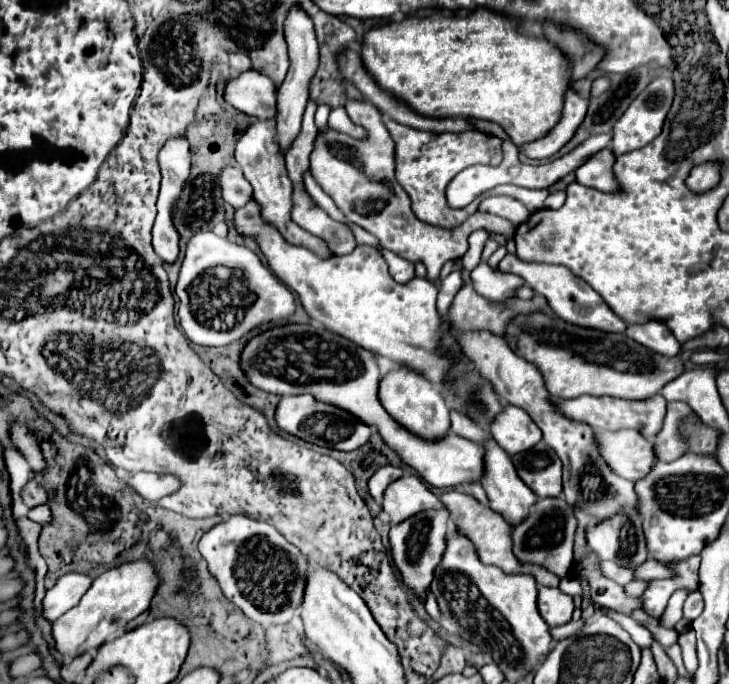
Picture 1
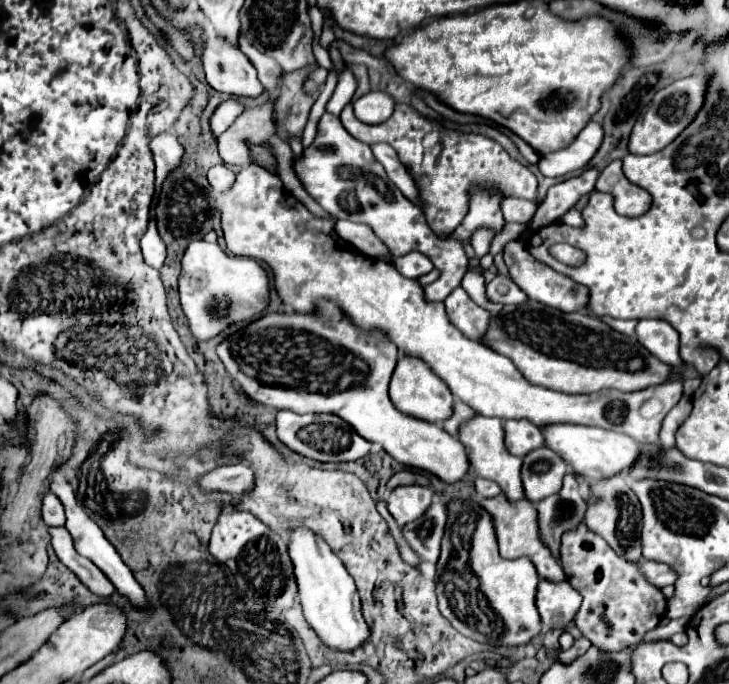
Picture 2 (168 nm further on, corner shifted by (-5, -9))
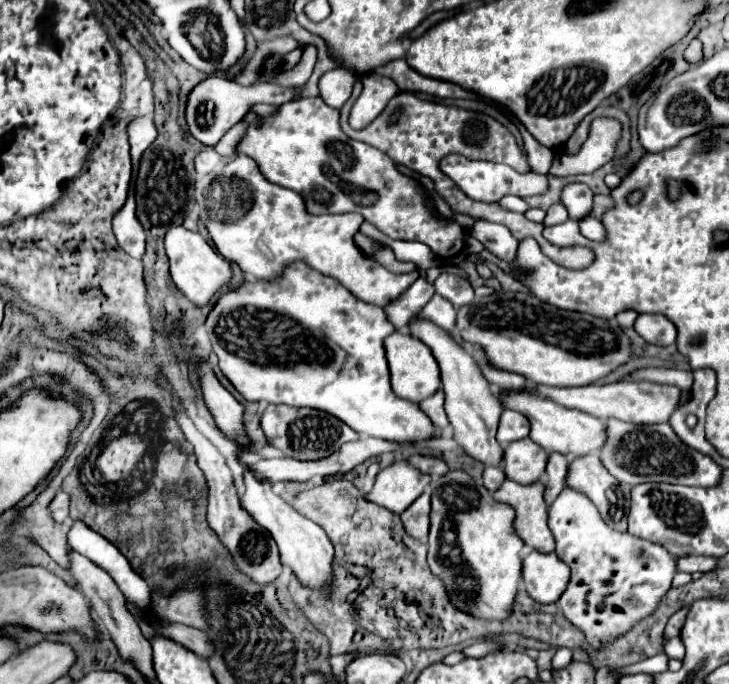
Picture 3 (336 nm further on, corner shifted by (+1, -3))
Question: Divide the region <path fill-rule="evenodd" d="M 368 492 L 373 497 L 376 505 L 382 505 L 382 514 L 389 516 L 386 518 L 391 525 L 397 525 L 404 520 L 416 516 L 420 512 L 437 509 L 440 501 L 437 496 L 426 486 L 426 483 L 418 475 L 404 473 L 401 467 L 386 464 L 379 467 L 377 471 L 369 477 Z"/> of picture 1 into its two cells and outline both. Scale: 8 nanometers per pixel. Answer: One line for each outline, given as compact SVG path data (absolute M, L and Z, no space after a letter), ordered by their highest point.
M386 464L379 467L377 471L369 477L368 480L368 492L373 497L376 505L382 505L383 493L389 487L391 482L401 478L403 476L403 469L401 467L395 467L390 464Z
M408 473L391 482L382 498L382 514L389 516L386 520L391 525L440 506L439 498L429 490L425 481Z

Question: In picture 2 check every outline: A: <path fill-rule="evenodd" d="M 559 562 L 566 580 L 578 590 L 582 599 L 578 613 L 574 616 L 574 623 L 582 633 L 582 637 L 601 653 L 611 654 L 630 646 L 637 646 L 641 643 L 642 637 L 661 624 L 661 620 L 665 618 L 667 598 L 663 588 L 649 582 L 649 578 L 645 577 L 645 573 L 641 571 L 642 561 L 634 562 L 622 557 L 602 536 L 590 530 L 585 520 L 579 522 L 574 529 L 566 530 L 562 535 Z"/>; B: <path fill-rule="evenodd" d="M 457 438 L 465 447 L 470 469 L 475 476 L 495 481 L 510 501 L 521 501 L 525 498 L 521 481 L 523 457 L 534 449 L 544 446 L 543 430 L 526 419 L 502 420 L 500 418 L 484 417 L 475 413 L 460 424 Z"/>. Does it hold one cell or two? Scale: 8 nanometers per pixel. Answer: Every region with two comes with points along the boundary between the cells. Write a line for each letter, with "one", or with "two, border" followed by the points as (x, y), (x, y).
A: one
B: two, border (505, 420), (502, 423), (504, 446), (511, 454), (522, 458)

